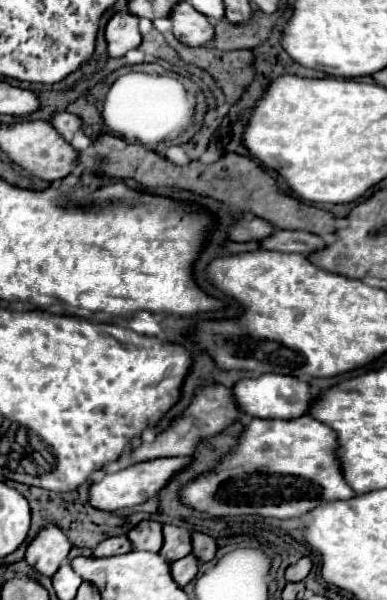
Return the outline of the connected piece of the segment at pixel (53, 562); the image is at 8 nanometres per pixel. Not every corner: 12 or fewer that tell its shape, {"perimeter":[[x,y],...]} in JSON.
{"perimeter":[[49,524],[29,544],[25,560],[51,578],[71,542]]}

